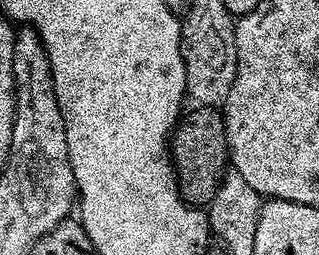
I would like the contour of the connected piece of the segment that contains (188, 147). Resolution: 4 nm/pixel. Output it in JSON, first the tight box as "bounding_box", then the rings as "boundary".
{"bounding_box":[169,106,229,205],"boundary":[[[198,106],[193,110],[197,111],[190,115],[188,112],[173,128],[169,153],[182,199],[190,205],[207,205],[227,174],[229,146],[225,136],[225,117],[220,110],[211,107]]]}

